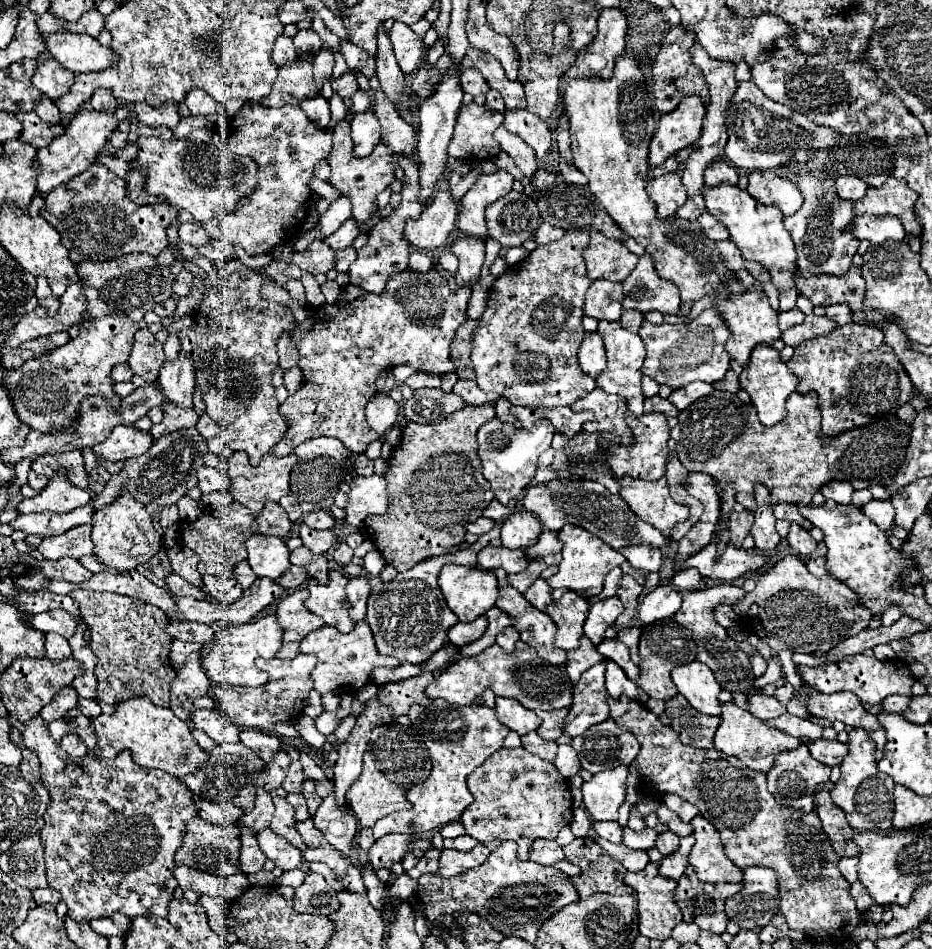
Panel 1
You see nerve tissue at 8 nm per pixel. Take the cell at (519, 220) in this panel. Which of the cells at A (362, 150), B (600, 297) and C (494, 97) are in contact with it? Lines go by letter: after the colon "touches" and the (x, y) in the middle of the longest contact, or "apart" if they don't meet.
A: apart
B: apart
C: apart

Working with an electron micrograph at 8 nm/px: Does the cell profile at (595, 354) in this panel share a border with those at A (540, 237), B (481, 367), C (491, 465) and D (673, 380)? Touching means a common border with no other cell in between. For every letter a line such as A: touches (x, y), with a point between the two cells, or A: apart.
A: apart
B: touches (578, 359)
C: apart
D: apart

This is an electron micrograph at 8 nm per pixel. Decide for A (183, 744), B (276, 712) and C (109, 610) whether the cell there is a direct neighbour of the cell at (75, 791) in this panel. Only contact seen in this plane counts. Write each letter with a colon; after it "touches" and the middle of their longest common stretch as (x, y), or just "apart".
A: touches (139, 765)
B: apart
C: apart

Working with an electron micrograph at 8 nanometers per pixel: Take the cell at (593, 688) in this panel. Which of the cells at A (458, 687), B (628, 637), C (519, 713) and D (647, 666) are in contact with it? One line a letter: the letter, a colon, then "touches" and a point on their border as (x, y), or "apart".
A: touches (572, 697)
B: apart
C: apart
D: apart

